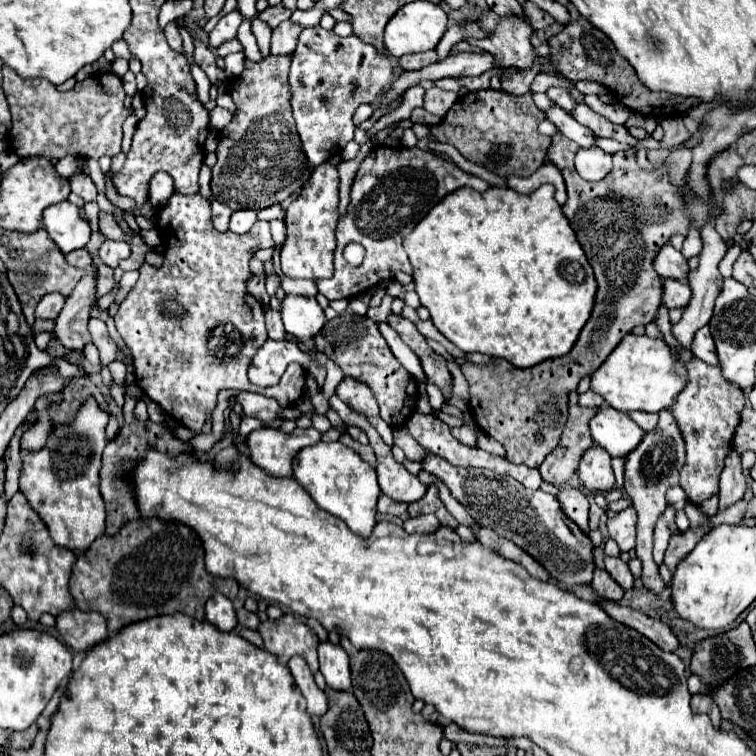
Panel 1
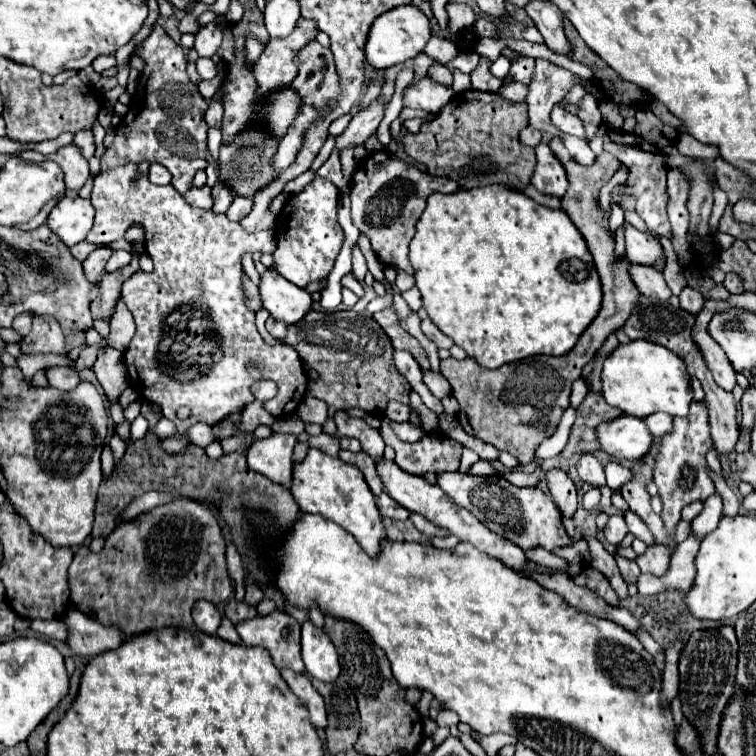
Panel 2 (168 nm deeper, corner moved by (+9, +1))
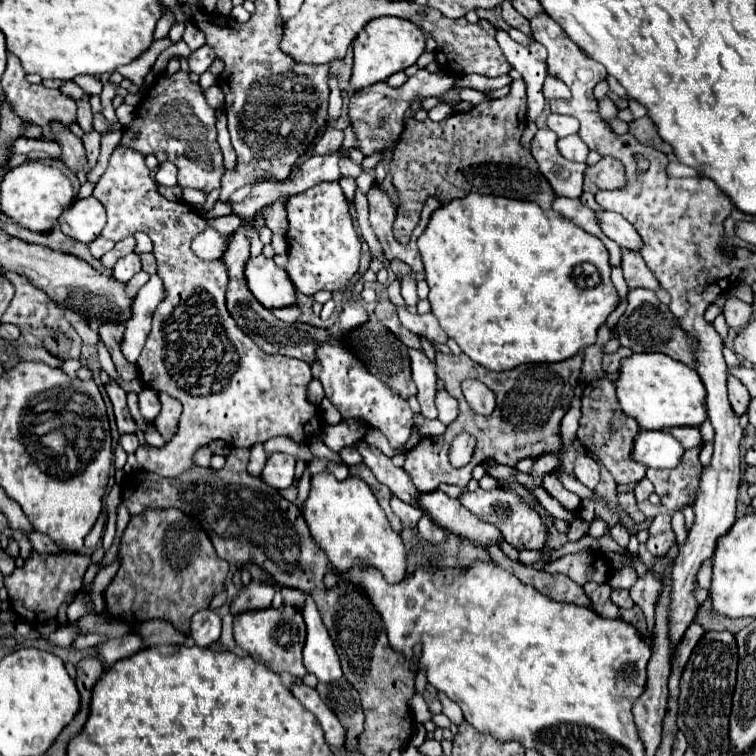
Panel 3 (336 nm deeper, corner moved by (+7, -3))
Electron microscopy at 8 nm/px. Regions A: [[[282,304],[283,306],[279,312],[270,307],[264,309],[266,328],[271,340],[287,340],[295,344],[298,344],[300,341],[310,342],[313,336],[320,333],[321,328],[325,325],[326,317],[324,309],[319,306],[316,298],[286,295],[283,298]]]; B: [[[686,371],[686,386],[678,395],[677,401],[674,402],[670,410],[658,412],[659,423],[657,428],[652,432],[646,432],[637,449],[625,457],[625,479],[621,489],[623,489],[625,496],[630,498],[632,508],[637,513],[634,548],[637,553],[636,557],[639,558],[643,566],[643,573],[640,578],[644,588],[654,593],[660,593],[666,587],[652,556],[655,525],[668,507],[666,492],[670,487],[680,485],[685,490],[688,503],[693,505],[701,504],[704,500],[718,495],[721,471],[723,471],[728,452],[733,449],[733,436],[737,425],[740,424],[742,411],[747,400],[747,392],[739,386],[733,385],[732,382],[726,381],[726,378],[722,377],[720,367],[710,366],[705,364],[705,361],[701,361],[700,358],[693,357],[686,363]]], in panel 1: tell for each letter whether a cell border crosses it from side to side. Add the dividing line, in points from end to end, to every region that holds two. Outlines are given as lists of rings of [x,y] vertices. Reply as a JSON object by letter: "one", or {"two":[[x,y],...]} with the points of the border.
{"A":{"two":[[280,311],[283,327],[300,340]]},"B":{"two":[[671,409],[685,453],[684,463],[679,470],[679,484]]}}

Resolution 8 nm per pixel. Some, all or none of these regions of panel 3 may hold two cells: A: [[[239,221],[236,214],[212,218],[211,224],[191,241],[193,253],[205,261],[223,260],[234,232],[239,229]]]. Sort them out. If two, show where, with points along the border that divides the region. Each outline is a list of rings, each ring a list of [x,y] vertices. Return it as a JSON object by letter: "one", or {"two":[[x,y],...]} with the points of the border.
{"A":{"two":[[211,225],[223,233],[232,234]]}}

